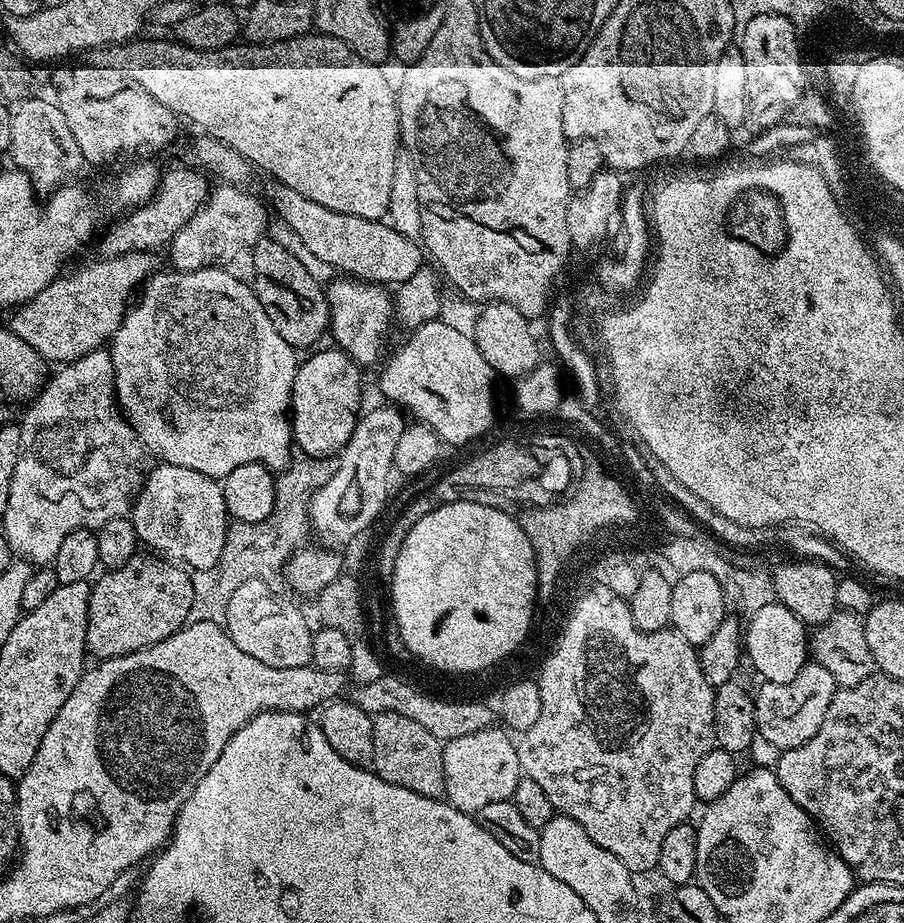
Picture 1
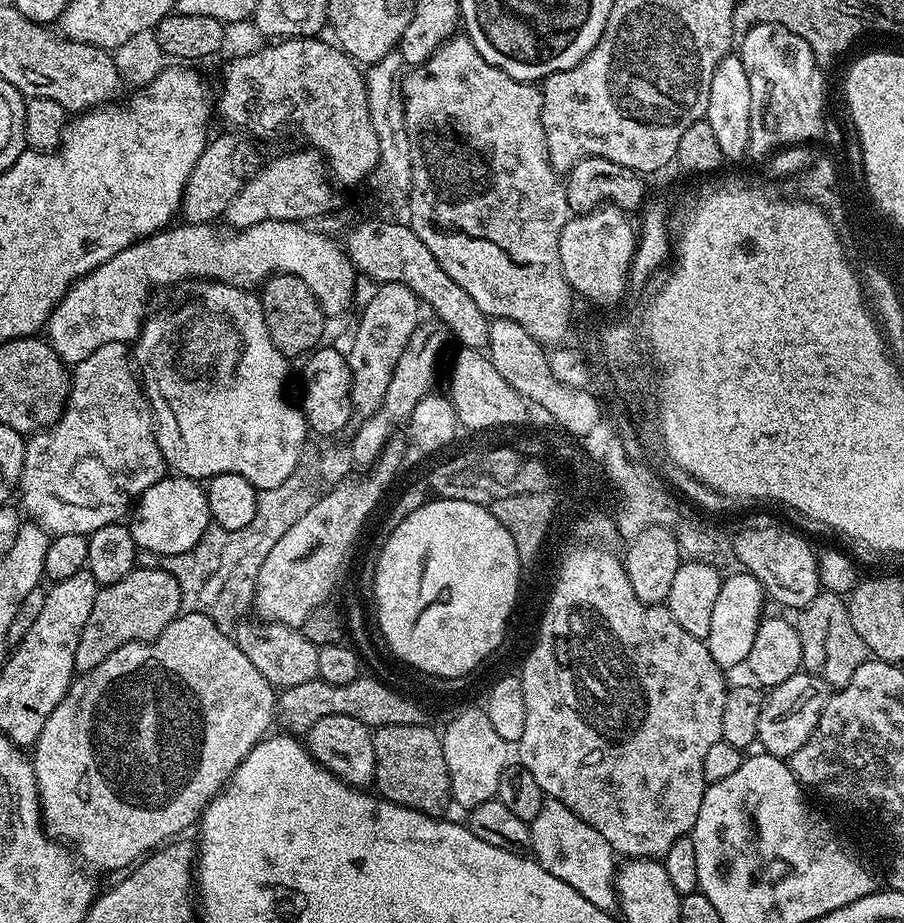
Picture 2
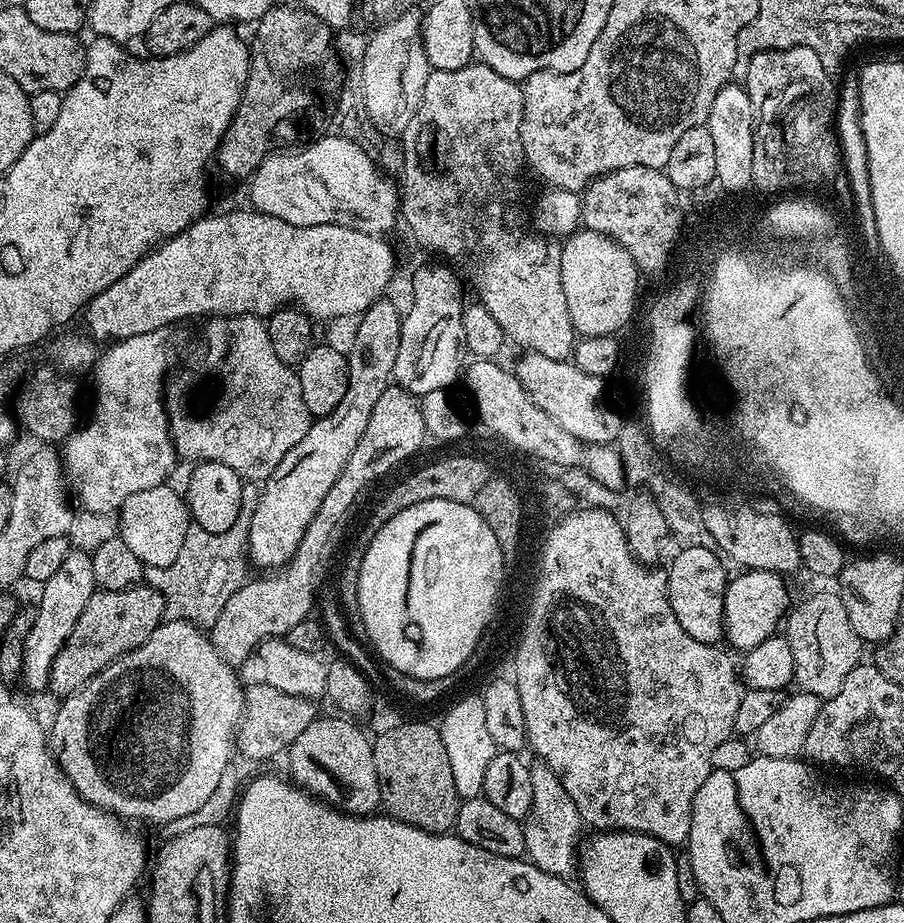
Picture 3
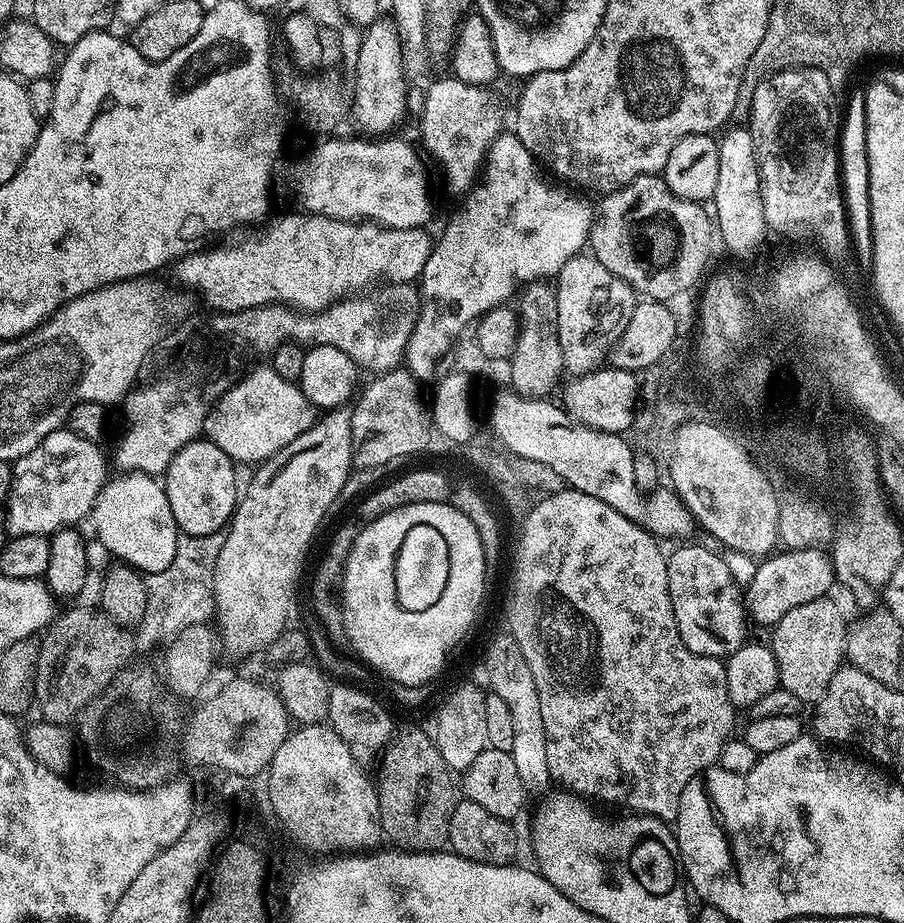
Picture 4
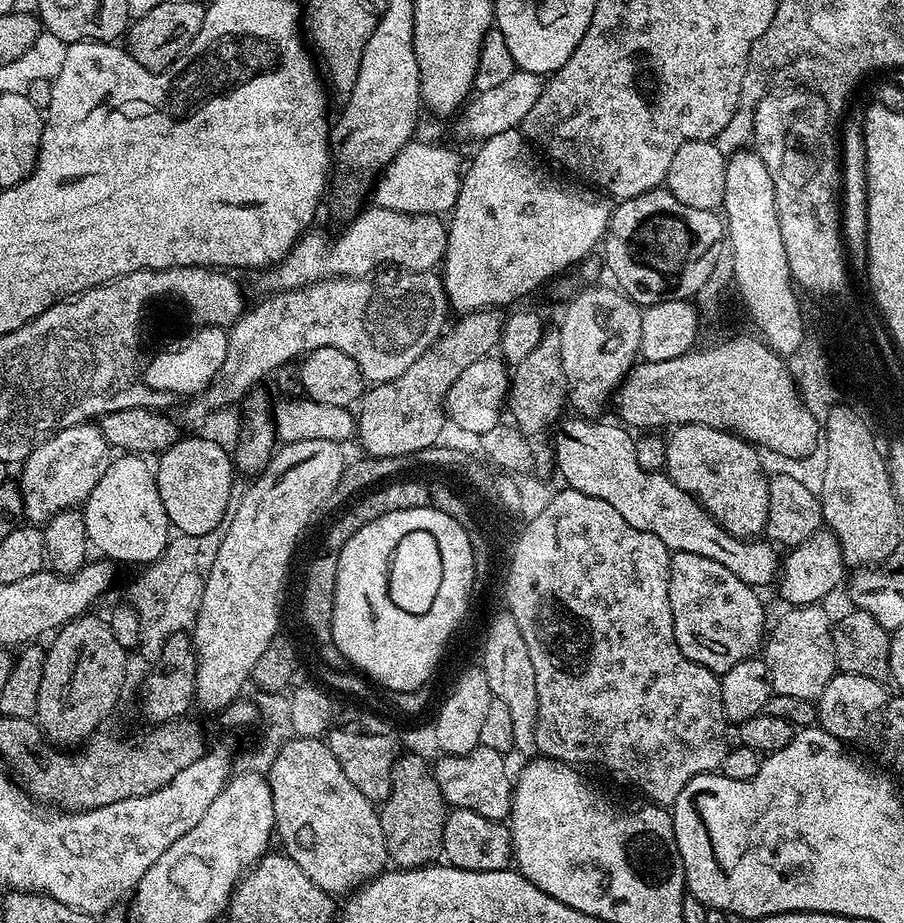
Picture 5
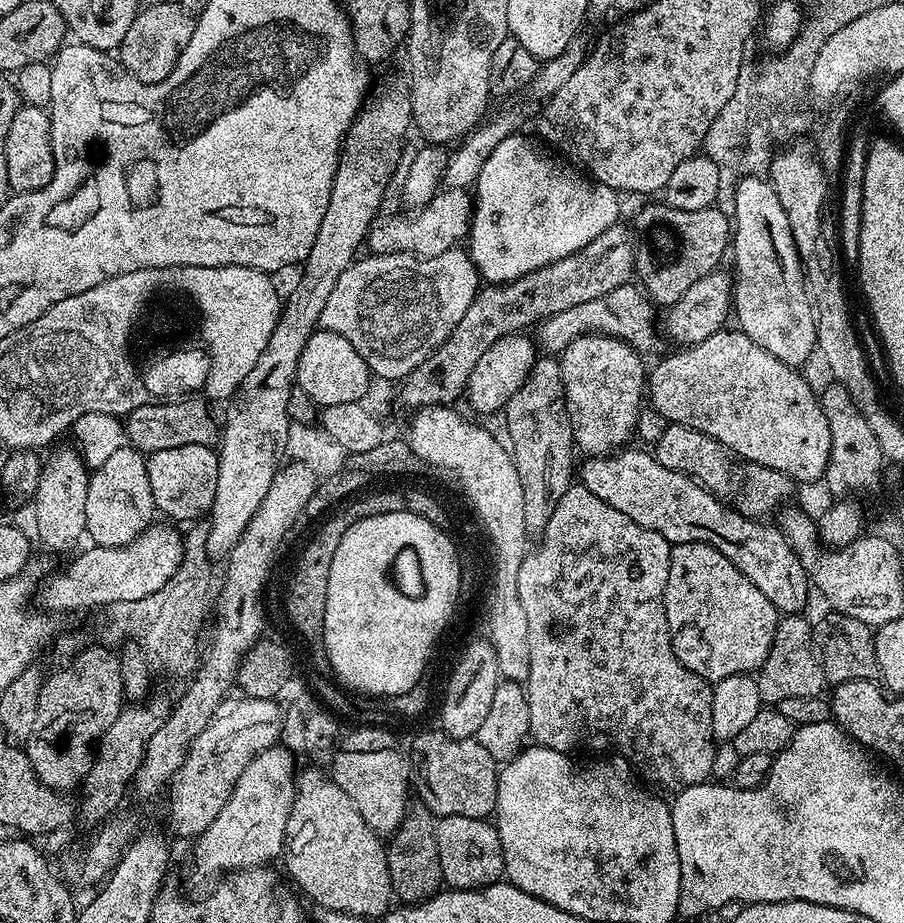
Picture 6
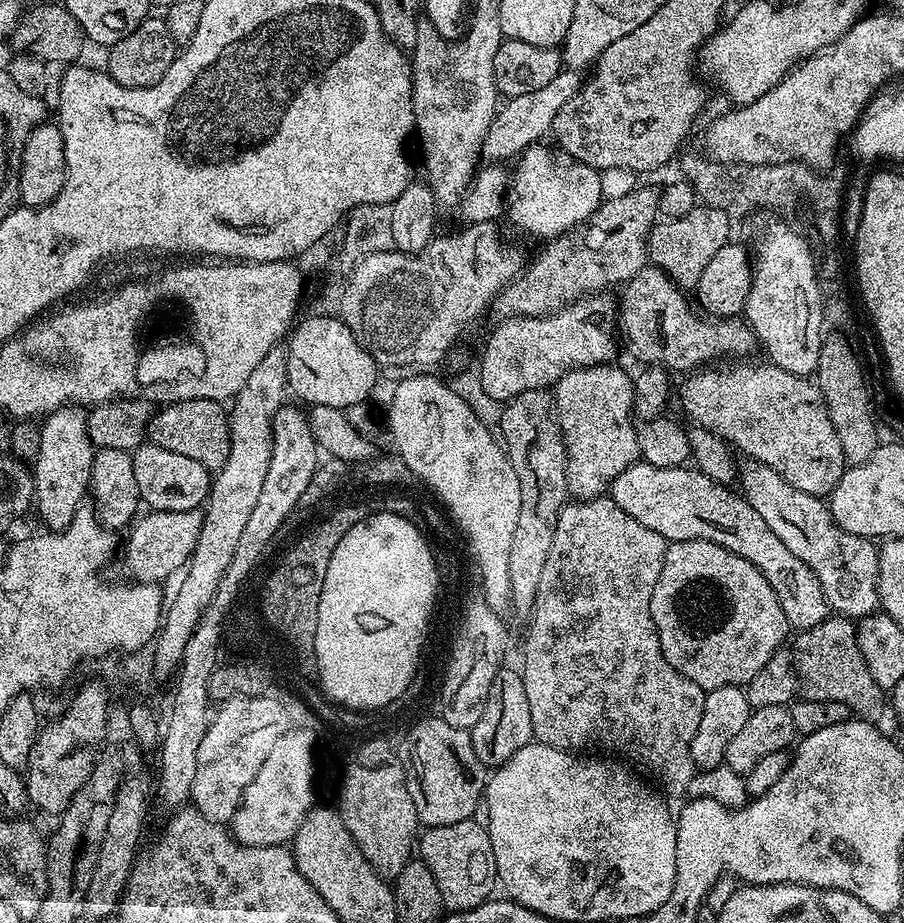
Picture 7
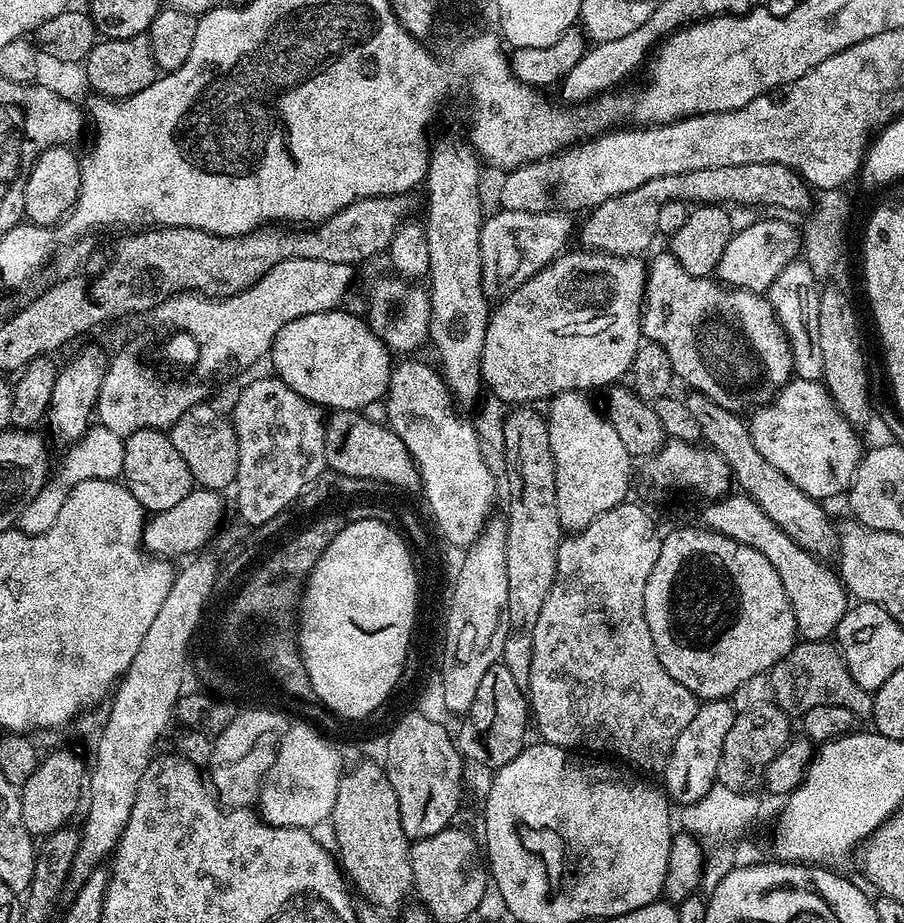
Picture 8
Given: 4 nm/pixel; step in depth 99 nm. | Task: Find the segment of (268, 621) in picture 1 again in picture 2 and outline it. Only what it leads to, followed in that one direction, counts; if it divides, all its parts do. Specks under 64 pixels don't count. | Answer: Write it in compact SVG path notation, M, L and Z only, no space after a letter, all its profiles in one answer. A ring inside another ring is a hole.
M259 618L242 619L235 625L234 639L236 645L254 662L261 672L262 678L272 683L273 688L283 690L302 686L302 682L310 682L318 677L319 647L311 644L302 634L299 627L291 624L265 622Z

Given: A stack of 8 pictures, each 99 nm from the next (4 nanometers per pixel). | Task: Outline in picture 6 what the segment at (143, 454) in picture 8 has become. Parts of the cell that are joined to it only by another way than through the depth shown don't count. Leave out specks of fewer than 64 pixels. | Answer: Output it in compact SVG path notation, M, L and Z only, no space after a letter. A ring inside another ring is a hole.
M174 446L174 450L158 450L146 456L146 475L150 478L150 494L154 494L156 511L172 520L199 521L212 511L214 493L218 490L218 462L215 447Z

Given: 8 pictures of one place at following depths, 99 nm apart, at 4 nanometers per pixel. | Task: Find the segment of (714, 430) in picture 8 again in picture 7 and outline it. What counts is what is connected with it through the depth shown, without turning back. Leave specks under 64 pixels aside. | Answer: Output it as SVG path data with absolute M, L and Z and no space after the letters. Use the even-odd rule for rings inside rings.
M744 458L739 461L738 488L750 506L758 510L766 526L770 526L770 530L774 530L779 540L790 549L790 554L802 558L802 562L814 570L814 578L818 578L822 594L826 594L833 613L859 618L877 611L880 603L876 589L880 553L869 537L850 534L839 528L821 497L806 494L798 490L798 486L790 486L782 474L757 460Z

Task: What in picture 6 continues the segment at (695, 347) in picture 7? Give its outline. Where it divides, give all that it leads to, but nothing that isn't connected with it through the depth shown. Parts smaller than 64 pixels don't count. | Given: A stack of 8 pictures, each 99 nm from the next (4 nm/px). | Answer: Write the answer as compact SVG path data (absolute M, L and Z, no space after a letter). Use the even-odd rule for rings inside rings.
M629 282L618 286L618 290L610 290L610 294L602 294L602 298L582 302L582 306L570 306L570 310L562 310L562 314L554 314L540 321L534 328L534 343L541 353L559 354L579 336L601 334L613 336L616 340L626 342L637 352L648 354L656 344L655 311L657 312L657 309L644 289Z

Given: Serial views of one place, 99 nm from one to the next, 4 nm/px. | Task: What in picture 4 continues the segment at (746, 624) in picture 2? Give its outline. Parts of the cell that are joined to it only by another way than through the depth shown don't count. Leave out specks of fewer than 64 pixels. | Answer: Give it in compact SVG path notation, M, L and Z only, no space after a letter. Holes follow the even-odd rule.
M819 548L810 550L780 550L767 558L761 559L752 576L748 588L746 584L746 612L756 624L774 626L794 606L802 606L802 602L814 602L818 598L828 596L836 584L836 574L832 571L832 561Z

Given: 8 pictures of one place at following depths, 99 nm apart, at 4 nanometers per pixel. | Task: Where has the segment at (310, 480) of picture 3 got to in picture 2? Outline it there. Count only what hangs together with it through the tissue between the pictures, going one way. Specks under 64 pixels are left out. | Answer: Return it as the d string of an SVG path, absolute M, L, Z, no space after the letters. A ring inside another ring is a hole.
M390 282L379 285L375 290L377 292L369 298L368 305L365 306L364 313L360 316L360 325L357 326L356 333L352 336L352 349L347 349L346 352L352 375L352 411L360 418L374 414L374 410L382 406L382 398L386 398L390 378L394 378L394 366L398 366L398 358L402 358L410 338L422 323L422 317L420 317L422 301L414 294L414 290L410 290L410 286L402 282Z

